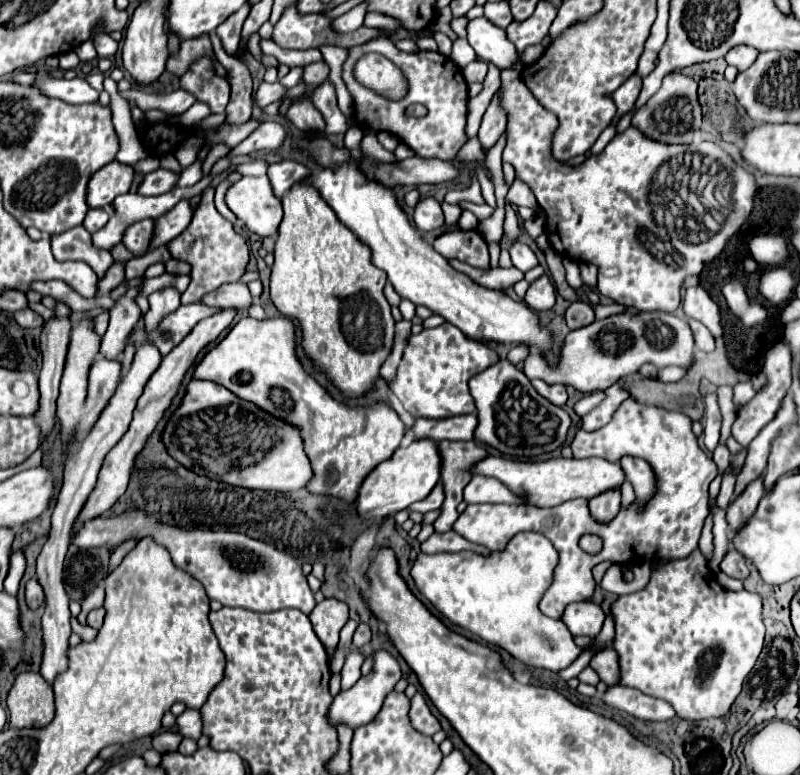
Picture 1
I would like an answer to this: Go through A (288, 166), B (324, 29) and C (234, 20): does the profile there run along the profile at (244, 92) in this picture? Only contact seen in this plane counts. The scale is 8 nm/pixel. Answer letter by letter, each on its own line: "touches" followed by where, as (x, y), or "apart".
A: apart
B: apart
C: touches (222, 46)

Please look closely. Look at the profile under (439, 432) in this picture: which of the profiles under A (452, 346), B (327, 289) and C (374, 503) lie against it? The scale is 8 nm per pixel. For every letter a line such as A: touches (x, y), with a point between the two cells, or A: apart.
A: touches (445, 417)
B: apart
C: touches (427, 437)

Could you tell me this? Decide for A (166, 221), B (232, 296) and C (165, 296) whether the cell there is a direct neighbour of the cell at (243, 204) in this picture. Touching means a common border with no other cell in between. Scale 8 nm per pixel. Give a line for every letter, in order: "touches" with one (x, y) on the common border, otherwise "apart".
A: apart
B: apart
C: apart

